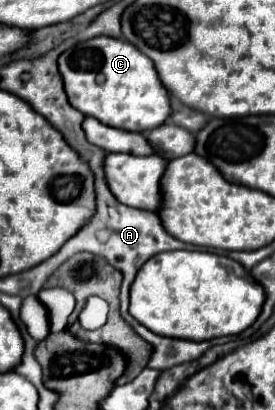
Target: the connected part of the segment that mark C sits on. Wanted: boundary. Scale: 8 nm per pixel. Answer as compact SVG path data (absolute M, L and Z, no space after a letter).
M95 36L65 50L57 64L69 104L85 116L131 132L153 130L169 118L169 94L165 94L153 62L125 40Z

